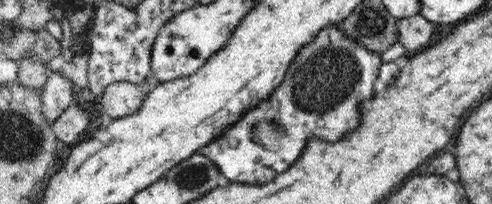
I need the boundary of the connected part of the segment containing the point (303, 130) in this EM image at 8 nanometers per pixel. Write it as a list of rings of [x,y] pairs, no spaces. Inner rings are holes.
[[[338,27],[320,30],[316,40],[296,54],[282,84],[236,124],[198,154],[211,160],[229,181],[262,184],[295,163],[307,138],[336,140],[356,126],[356,104],[372,96],[372,83],[382,64],[380,53],[356,46]]]

